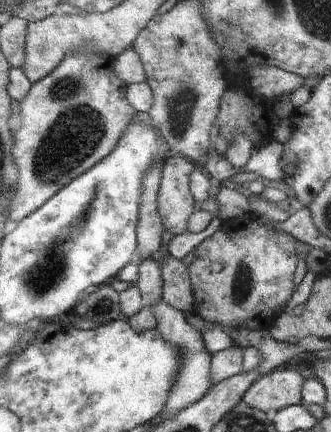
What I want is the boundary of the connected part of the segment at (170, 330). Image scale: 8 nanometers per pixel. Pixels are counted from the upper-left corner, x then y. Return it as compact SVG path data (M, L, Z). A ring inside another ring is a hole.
M163 298L151 306L151 309L156 320L156 329L165 340L168 340L180 350L184 358L182 369L178 374L178 380L175 381L174 386L170 390L170 396L167 399L164 410L161 412L161 414L170 412L170 416L174 416L180 410L197 402L213 386L211 374L209 373L212 355L204 346L202 333L187 321L185 313L173 308Z

